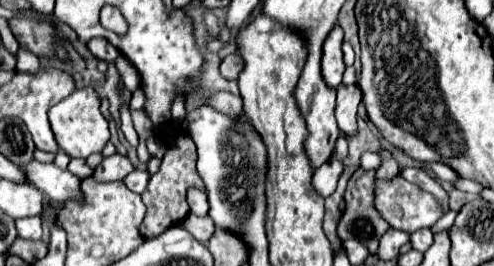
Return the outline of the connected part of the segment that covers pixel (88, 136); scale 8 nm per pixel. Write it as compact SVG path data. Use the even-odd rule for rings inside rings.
M87 87L87 89L77 89L67 99L49 109L49 123L51 131L55 133L55 141L59 149L63 149L69 157L85 159L95 151L101 153L105 143L109 141L109 125L103 113L99 111L99 105L101 103L97 91L93 87Z

